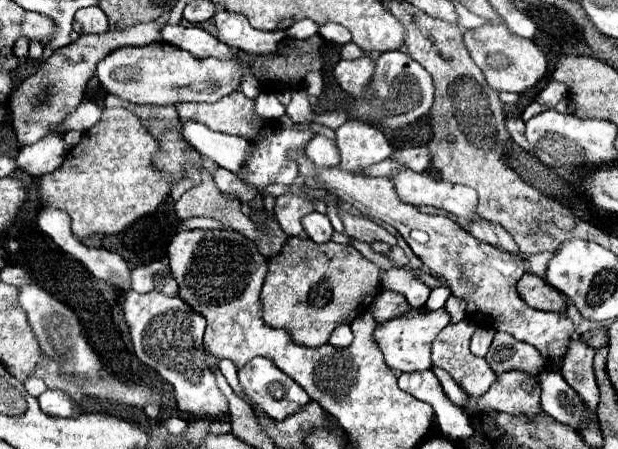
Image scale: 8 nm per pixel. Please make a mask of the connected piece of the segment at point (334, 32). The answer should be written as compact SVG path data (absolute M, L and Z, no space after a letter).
M339 24L319 26L319 32L329 32L329 40L335 40L335 44L339 44L339 46L351 42L351 32L345 26L339 26Z

